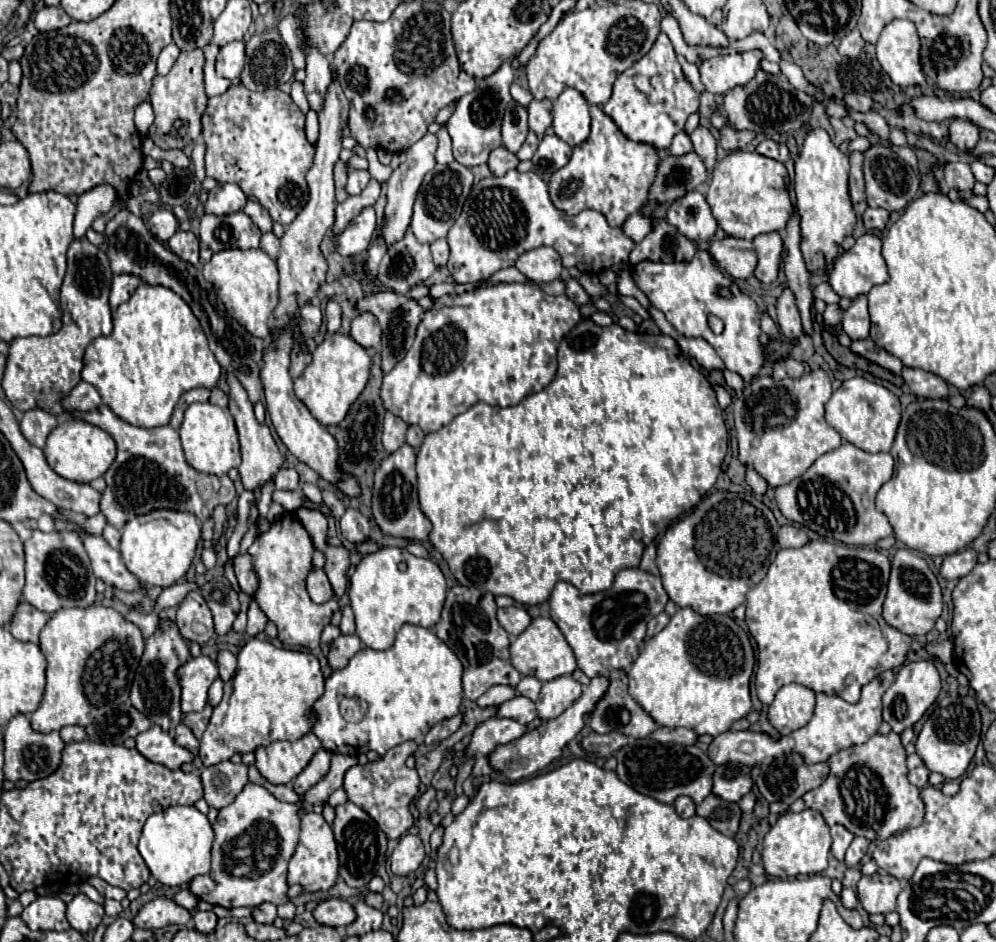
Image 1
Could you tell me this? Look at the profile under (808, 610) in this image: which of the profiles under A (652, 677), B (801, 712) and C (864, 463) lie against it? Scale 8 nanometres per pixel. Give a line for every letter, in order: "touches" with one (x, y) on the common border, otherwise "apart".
A: touches (755, 665)
B: touches (792, 683)
C: touches (846, 545)

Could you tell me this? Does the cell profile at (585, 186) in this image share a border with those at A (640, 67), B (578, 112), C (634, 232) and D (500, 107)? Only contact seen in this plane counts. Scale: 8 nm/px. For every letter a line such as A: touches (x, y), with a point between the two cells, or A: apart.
A: touches (626, 135)
B: touches (589, 128)
C: touches (629, 216)
D: apart

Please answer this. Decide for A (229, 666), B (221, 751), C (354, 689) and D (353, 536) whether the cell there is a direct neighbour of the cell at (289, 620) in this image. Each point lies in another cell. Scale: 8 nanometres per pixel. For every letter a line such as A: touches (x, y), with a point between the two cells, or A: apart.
A: apart
B: touches (297, 647)
C: apart
D: apart

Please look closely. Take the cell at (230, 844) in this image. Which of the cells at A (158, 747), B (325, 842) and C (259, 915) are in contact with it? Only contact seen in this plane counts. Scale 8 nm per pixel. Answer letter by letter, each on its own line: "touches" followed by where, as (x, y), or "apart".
A: apart
B: touches (294, 851)
C: touches (265, 901)

